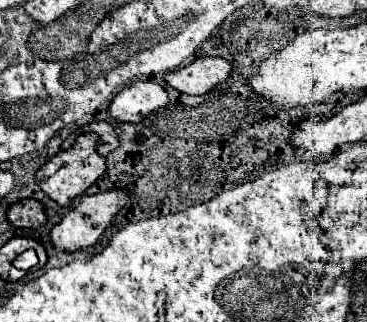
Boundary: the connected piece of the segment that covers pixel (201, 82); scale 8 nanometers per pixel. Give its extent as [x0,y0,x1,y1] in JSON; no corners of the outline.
[163,57,231,95]

